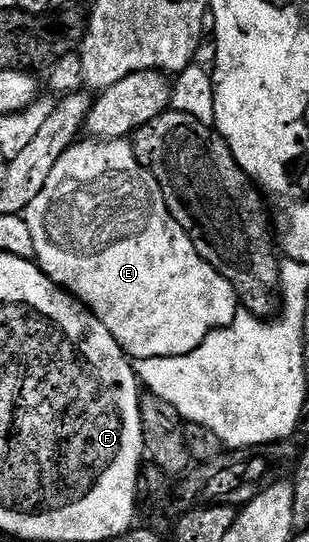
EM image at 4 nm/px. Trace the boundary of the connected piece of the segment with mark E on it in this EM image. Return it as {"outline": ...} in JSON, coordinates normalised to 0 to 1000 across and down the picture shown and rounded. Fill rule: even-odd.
{"outline":[[[262,256],[252,258],[178,301],[152,338],[139,338],[139,352],[100,367],[100,375],[81,386],[78,395],[87,421],[100,424],[100,441],[113,446],[113,476],[123,489],[178,524],[204,533],[220,533],[249,554],[282,565],[359,611],[359,618],[385,633],[385,640],[430,662],[502,662],[505,659],[576,659],[595,651],[631,648],[670,618],[683,618],[699,607],[735,603],[767,585],[773,576],[773,550],[767,535],[748,520],[718,507],[683,485],[670,485],[644,470],[631,448],[579,419],[579,411],[553,397],[540,382],[534,363],[521,356],[521,345],[508,339],[492,319],[443,293],[443,284],[421,262],[405,256]]]}

